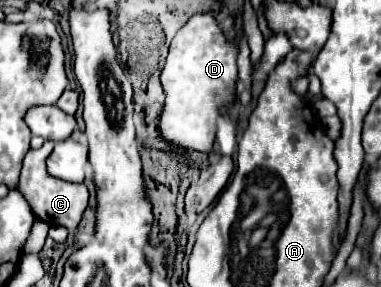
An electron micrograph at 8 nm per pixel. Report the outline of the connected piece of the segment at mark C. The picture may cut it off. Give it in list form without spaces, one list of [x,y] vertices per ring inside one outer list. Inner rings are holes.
[[[44,142],[42,148],[30,150],[24,158],[22,174],[18,180],[18,188],[22,190],[24,198],[28,200],[32,214],[50,226],[64,226],[74,230],[82,218],[82,212],[88,206],[88,188],[84,184],[66,184],[64,180],[50,178],[46,172],[46,156],[50,156],[54,149],[54,142]]]

